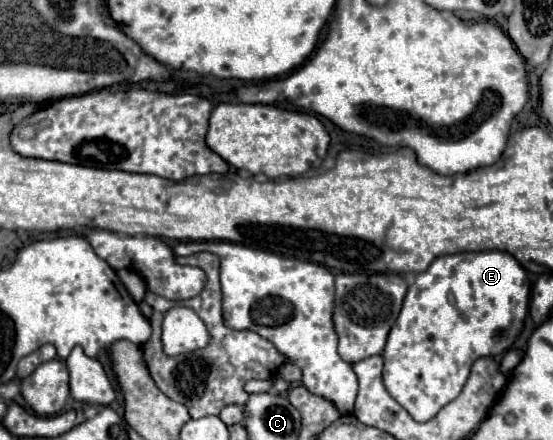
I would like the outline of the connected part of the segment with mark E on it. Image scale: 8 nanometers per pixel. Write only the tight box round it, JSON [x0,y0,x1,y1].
[383,251,531,421]

